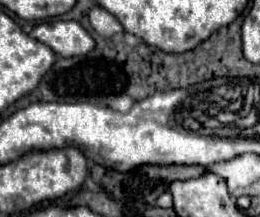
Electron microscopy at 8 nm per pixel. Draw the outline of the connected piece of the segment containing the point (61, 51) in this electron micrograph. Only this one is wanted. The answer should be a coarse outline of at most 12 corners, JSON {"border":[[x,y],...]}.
{"border":[[45,21],[29,35],[61,57],[95,47],[77,21]]}

